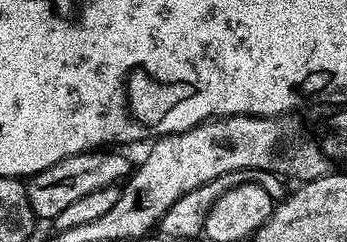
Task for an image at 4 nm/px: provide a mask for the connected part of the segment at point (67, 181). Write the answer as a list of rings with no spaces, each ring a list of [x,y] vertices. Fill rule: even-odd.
[[[117,149],[84,151],[78,155],[68,155],[63,161],[43,169],[28,180],[25,192],[34,216],[38,220],[52,221],[56,215],[74,204],[81,197],[105,187],[112,187],[128,180],[131,174],[131,160]],[[121,179],[121,180],[120,180]]]

